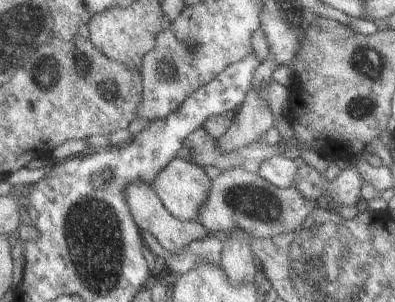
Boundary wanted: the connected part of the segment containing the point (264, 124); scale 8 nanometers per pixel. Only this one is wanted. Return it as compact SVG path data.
M255 86L249 91L246 101L232 115L234 122L231 124L230 130L217 140L217 145L224 152L232 152L259 141L260 137L275 125L275 115L271 111L271 107L259 95L261 88L263 87Z

